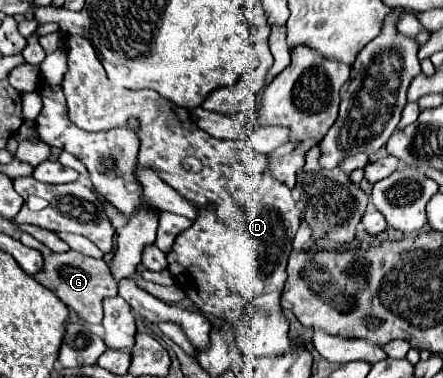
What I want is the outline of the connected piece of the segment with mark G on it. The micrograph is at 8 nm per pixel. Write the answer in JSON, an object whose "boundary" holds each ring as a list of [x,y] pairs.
{"boundary":[[[23,233],[19,241],[27,247],[31,247],[31,249],[41,251],[41,255],[45,259],[45,267],[43,267],[41,273],[35,275],[35,281],[41,283],[43,287],[51,289],[85,323],[101,323],[101,319],[103,319],[103,307],[101,307],[103,299],[117,295],[117,281],[111,277],[109,265],[103,259],[93,259],[93,257],[87,257],[83,253],[77,253],[77,251],[53,253],[43,243],[39,243],[37,239],[33,239],[27,233]]]}

